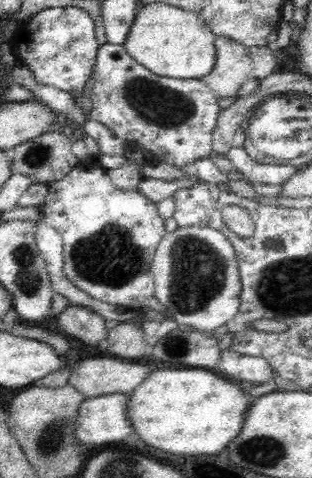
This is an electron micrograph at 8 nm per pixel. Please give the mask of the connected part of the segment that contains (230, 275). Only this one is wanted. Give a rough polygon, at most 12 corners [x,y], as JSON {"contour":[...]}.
{"contour":[[165,231],[150,265],[176,324],[211,334],[238,313],[228,238]]}

